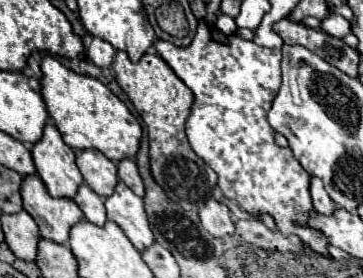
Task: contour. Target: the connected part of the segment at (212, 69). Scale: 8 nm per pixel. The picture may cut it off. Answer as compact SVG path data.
M206 20L198 22L198 34L190 46L178 48L166 40L156 40L154 46L158 56L194 92L186 136L192 150L218 174L218 186L224 196L236 200L254 218L270 214L282 234L294 234L304 246L330 256L326 236L306 226L306 218L314 212L314 204L310 202L310 174L302 170L290 148L280 148L274 142L274 128L266 118L282 84L280 50L258 46L238 34L228 36L214 26L210 28Z

